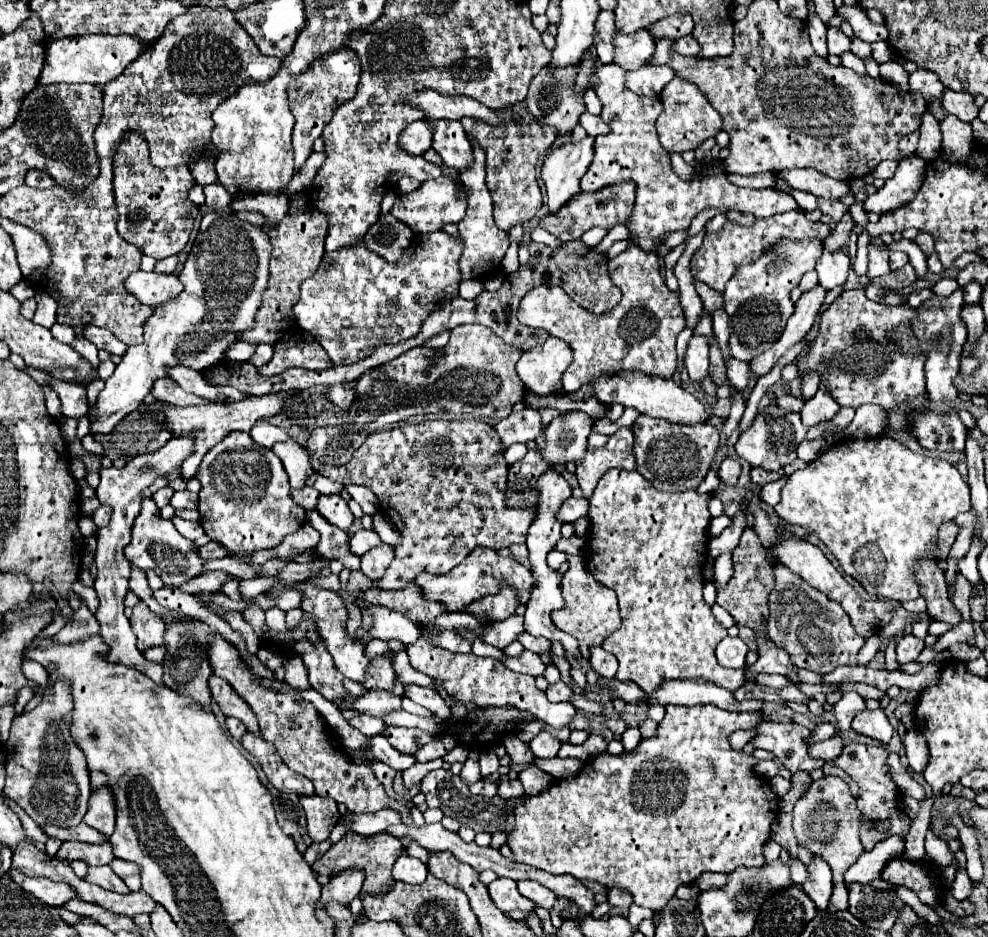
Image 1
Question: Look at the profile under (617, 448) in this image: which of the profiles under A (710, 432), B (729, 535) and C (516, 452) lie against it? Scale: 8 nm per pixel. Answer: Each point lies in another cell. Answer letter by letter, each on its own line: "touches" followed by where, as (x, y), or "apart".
A: touches (633, 448)
B: apart
C: apart

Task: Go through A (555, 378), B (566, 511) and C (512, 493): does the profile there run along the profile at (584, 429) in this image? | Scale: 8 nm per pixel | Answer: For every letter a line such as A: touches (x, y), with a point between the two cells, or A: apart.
A: apart
B: apart
C: touches (543, 459)

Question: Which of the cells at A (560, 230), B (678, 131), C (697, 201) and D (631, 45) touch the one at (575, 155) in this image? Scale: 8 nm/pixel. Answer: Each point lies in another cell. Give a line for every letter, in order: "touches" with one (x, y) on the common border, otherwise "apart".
A: touches (564, 205)
B: apart
C: touches (589, 165)
D: apart

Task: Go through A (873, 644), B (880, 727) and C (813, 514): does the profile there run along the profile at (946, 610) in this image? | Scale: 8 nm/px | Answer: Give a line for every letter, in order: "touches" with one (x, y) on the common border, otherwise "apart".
A: apart
B: apart
C: touches (915, 572)

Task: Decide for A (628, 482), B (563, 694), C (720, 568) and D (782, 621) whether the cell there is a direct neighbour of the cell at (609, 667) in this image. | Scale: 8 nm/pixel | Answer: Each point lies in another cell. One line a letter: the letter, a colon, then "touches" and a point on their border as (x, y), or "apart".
A: touches (613, 655)
B: apart
C: apart
D: apart

